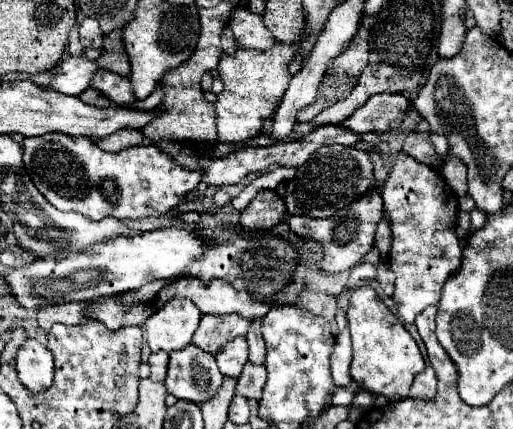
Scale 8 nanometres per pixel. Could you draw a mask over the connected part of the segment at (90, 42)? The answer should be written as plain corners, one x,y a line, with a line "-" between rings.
84,18
80,24
80,44
84,48
102,48
102,30
94,18

